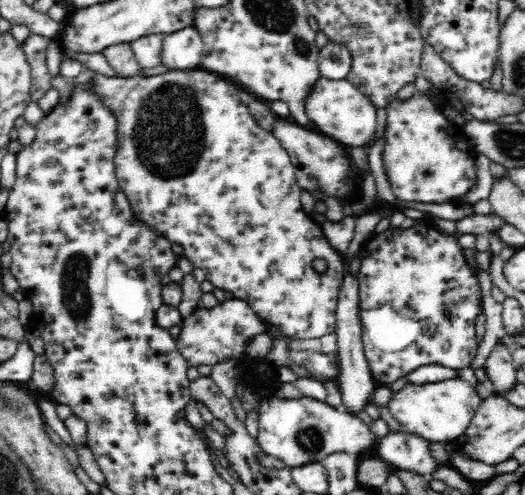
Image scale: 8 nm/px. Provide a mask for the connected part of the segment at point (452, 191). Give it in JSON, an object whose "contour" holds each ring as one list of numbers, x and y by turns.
{"contour":[[415,90,409,99,395,99,386,105,387,121,385,134,387,145,383,152,386,175,395,197,407,203,460,203,463,197,477,185,479,177,475,158,467,151,461,151,461,145,453,145,455,127,445,119,444,114,432,99]]}

